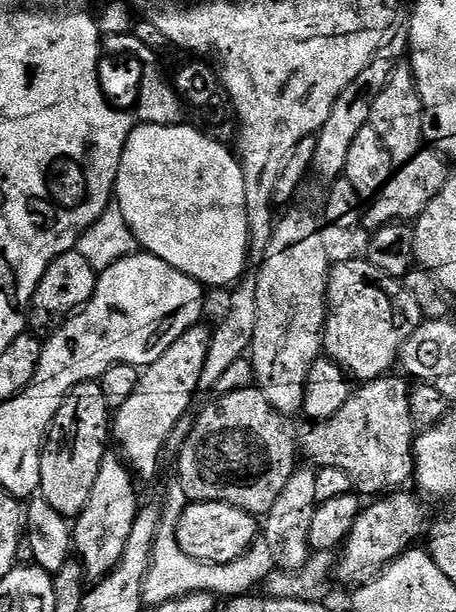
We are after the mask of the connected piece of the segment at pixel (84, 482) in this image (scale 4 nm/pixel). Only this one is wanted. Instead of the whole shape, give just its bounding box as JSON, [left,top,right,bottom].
[39,382,113,517]

